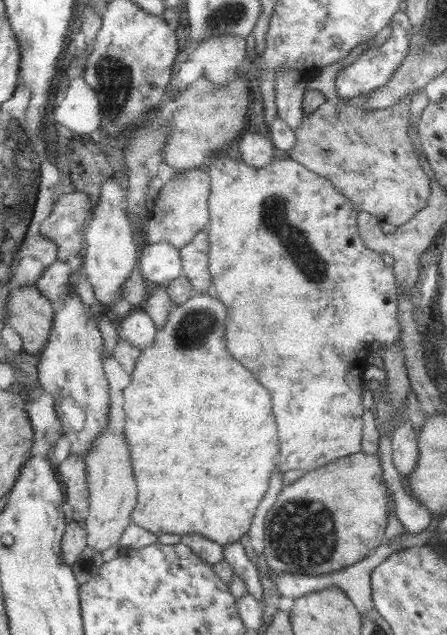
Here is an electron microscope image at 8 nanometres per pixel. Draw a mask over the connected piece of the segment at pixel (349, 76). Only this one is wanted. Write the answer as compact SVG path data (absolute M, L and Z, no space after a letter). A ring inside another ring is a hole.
M395 23L391 25L393 27L391 37L381 47L366 50L352 64L340 69L335 80L335 87L341 100L350 100L350 98L356 98L360 94L371 93L374 89L384 86L391 79L394 71L397 71L398 66L409 51L409 35L406 33L408 31L406 27Z

